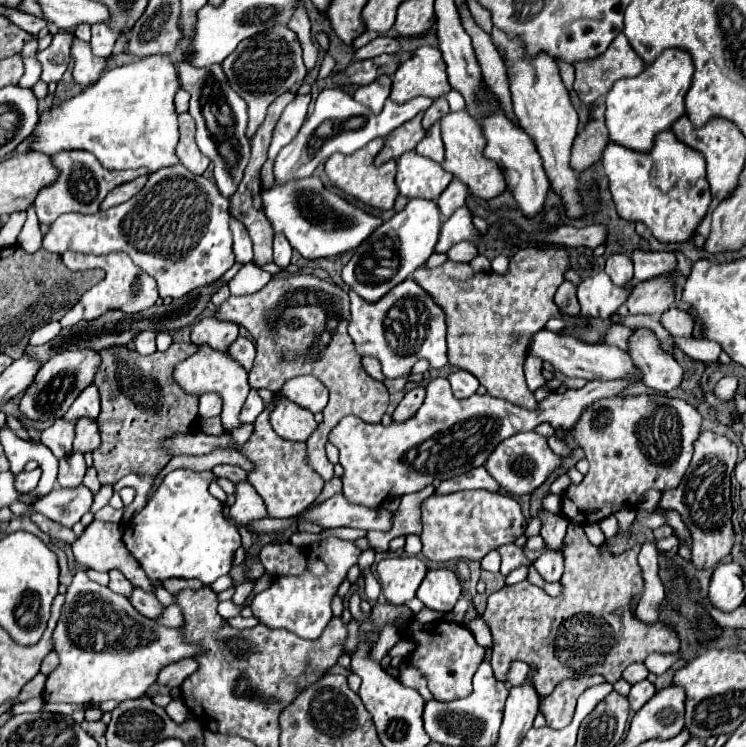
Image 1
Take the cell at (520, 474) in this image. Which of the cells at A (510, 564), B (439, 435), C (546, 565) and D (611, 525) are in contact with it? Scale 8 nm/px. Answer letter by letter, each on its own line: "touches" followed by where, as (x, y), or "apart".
A: apart
B: touches (504, 441)
C: apart
D: apart

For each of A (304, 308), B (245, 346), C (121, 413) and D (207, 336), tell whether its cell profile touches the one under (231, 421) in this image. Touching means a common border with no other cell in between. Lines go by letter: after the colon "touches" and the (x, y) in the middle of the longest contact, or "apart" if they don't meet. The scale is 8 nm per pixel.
A: touches (247, 380)
B: touches (236, 361)
C: touches (177, 381)
D: touches (212, 348)

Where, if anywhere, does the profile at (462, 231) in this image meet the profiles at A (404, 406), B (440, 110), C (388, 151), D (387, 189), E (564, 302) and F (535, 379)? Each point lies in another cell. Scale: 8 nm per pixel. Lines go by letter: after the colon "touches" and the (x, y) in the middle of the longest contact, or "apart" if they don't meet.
A: apart
B: apart
C: apart
D: apart
E: apart
F: apart

